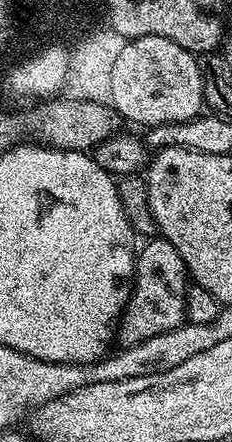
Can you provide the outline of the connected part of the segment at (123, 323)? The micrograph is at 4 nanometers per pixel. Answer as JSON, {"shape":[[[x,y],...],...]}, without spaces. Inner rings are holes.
{"shape":[[[154,236],[149,239],[145,244],[146,247],[139,249],[136,254],[136,261],[134,263],[134,280],[132,283],[132,289],[130,292],[130,300],[126,303],[126,309],[122,312],[122,317],[118,324],[118,329],[116,331],[116,342],[119,347],[125,348],[127,346],[135,346],[137,342],[143,342],[144,340],[148,340],[152,336],[160,336],[166,332],[172,332],[173,330],[179,330],[182,325],[187,321],[188,318],[188,271],[186,269],[186,265],[184,264],[184,260],[180,256],[180,252],[176,247],[172,245],[167,238],[161,236]]]}

